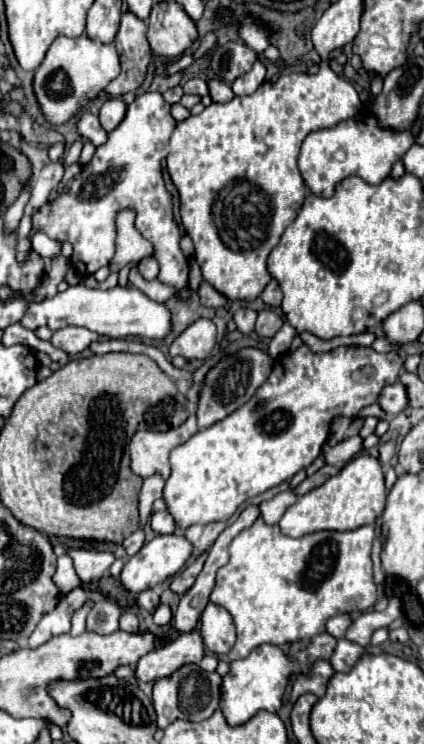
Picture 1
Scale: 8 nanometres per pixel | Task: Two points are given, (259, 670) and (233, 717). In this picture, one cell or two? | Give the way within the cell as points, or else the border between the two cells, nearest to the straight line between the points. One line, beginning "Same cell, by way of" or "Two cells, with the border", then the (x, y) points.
Same cell, by way of (252, 685)

